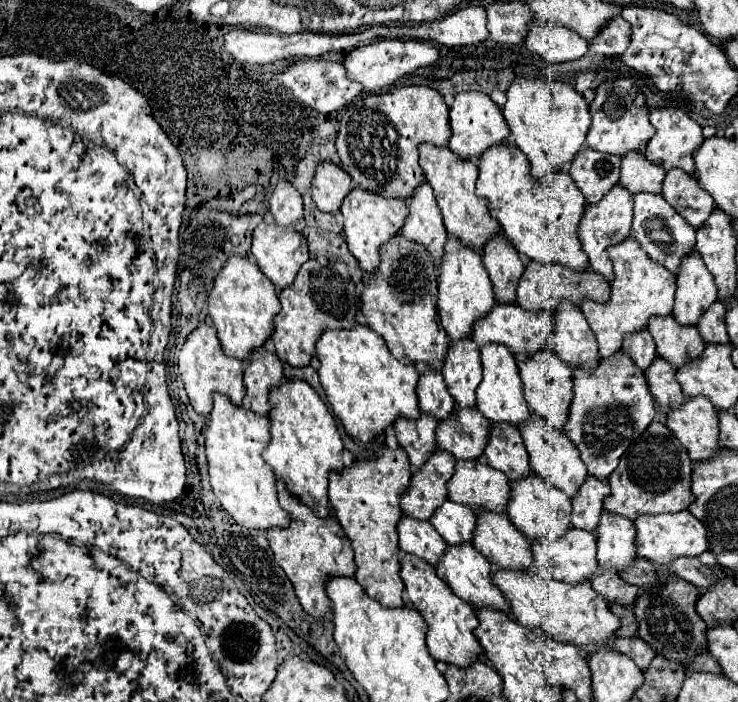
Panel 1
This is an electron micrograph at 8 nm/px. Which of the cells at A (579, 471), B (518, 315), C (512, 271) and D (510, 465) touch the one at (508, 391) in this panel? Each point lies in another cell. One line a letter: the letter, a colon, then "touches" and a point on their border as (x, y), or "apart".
A: touches (524, 419)
B: touches (499, 343)
C: apart
D: touches (506, 422)

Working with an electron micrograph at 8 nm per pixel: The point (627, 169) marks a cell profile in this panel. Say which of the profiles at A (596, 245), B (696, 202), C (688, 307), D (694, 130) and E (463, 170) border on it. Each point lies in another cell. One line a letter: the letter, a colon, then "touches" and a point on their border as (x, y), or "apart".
A: touches (626, 187)
B: touches (662, 181)
C: apart
D: touches (653, 162)
E: apart

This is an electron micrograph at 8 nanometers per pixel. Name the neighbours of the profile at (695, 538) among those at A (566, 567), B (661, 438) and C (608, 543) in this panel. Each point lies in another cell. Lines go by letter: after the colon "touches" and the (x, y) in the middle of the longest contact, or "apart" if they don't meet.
A: apart
B: touches (659, 514)
C: touches (635, 537)

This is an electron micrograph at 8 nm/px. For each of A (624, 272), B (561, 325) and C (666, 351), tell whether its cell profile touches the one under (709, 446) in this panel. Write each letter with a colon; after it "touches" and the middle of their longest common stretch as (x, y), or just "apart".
A: apart
B: apart
C: apart

